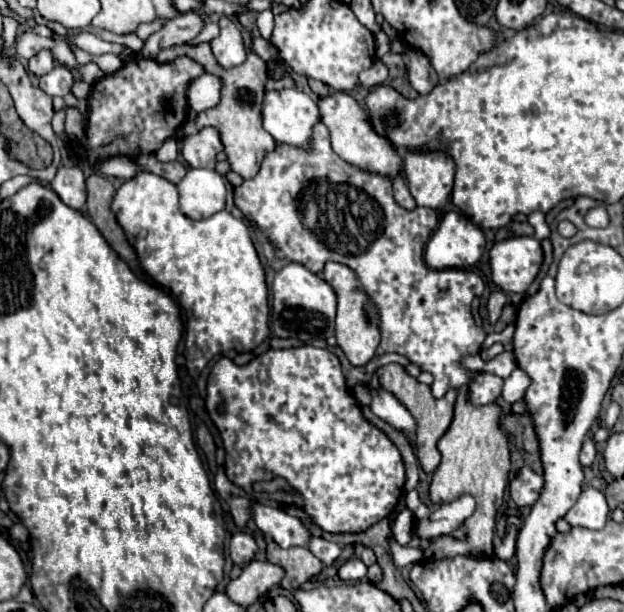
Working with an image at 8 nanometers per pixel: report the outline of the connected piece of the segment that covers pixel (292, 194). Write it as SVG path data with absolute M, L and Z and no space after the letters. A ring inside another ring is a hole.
M276 143L276 147L264 155L260 171L254 177L244 179L242 185L234 187L234 205L250 223L254 223L258 245L266 261L276 271L286 267L290 261L296 261L312 273L322 271L326 261L348 265L356 271L364 291L376 303L380 313L382 341L376 355L394 351L408 357L422 371L432 373L434 383L430 389L434 397L442 397L450 387L458 389L468 385L474 405L494 403L502 393L502 379L488 373L472 373L460 367L460 359L464 355L478 353L486 337L484 329L476 327L470 313L472 299L484 291L484 281L470 269L428 269L424 263L424 247L438 223L436 211L426 207L416 207L412 211L402 209L394 201L390 179L370 175L338 159L340 157L330 145L310 145L310 149L298 149Z

